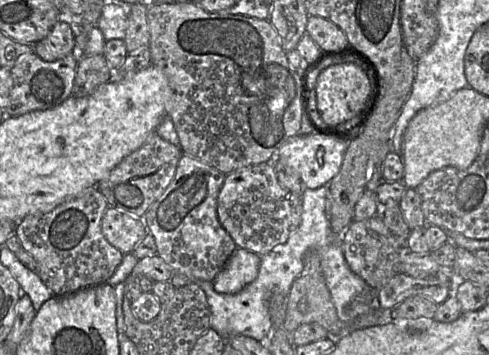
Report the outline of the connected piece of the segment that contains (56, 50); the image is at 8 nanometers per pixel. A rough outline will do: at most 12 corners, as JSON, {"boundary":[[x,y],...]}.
{"boundary":[[58,20],[34,45],[46,62],[78,54],[74,26]]}

